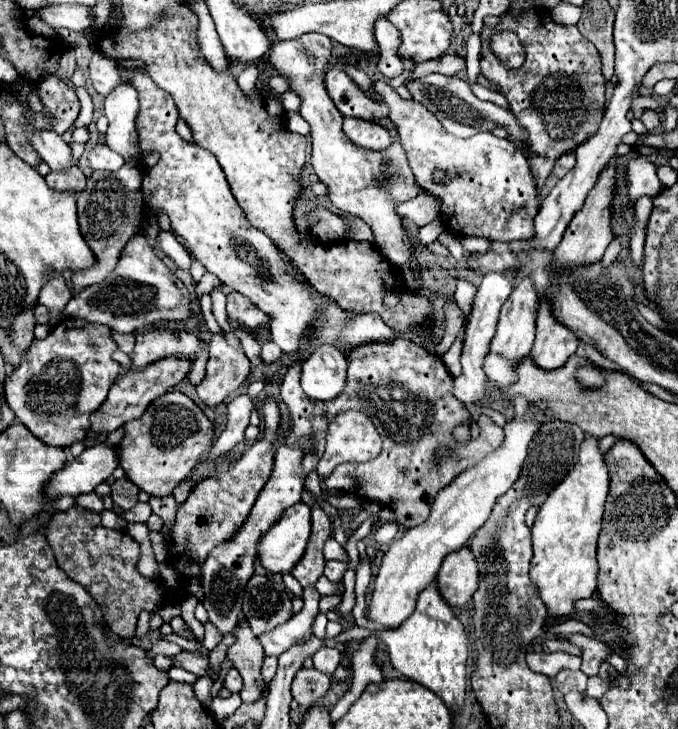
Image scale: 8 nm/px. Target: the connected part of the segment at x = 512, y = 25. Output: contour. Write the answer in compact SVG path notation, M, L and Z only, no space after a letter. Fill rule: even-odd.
M532 8L518 20L502 16L500 28L496 28L492 34L500 30L510 30L520 38L520 44L526 50L524 64L516 70L510 70L492 50L482 48L480 68L488 80L500 86L500 92L510 102L512 114L526 132L528 164L536 186L542 188L552 172L554 160L580 146L598 130L598 124L604 116L606 84L600 72L600 54L594 44L578 32L576 25L564 26L556 24L554 20L544 20L542 8Z

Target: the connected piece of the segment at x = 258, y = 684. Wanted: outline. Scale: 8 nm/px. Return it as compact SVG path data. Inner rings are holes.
M240 620L232 636L234 636L234 644L228 648L226 658L232 662L232 666L240 672L244 680L244 688L240 692L242 702L254 702L260 698L260 692L264 690L264 682L260 676L264 650L260 640L252 636L246 620Z

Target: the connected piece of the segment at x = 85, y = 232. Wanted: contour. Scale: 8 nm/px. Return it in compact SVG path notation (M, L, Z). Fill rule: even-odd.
M126 162L116 172L92 170L92 174L88 176L86 190L78 194L78 224L84 240L96 254L98 264L84 272L74 272L72 284L76 292L96 282L102 282L116 268L120 260L120 252L124 250L124 244L132 240L134 234L140 232L142 210L144 210L144 194L140 192L140 184L142 184L140 168L138 164L132 164L132 162Z

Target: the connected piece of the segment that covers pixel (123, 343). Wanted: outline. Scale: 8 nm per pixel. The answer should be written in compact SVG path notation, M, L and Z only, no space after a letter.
M114 334L114 340L118 344L118 350L124 354L130 354L134 350L134 336L132 334Z

